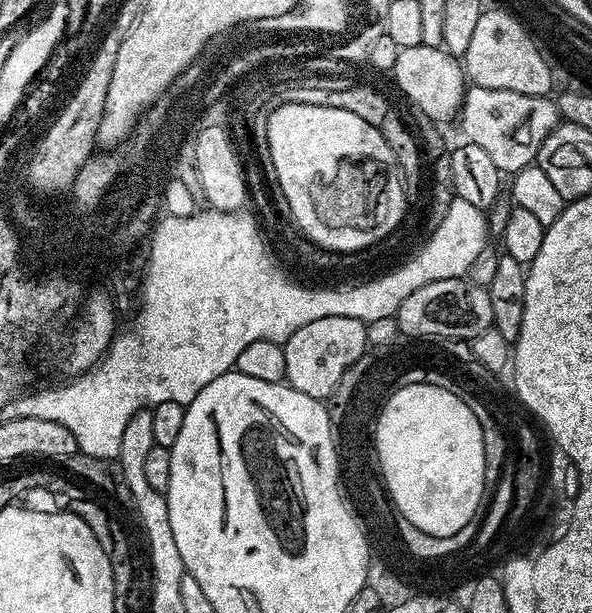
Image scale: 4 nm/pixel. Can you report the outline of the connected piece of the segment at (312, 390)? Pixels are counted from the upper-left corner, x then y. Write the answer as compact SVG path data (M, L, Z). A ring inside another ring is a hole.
M318 318L318 322L310 322L302 326L302 330L294 330L294 334L283 341L283 346L288 363L287 384L302 394L310 394L310 398L324 402L338 386L342 374L346 374L346 370L350 370L350 366L369 351L368 325L358 318Z

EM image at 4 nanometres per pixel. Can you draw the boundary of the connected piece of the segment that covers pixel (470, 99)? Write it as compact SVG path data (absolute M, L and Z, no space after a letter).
M472 86L464 93L459 120L464 131L463 139L467 143L482 146L501 173L515 174L535 161L542 142L546 142L548 135L561 123L562 114L556 109L555 99L548 96L514 94L514 90L486 90Z

